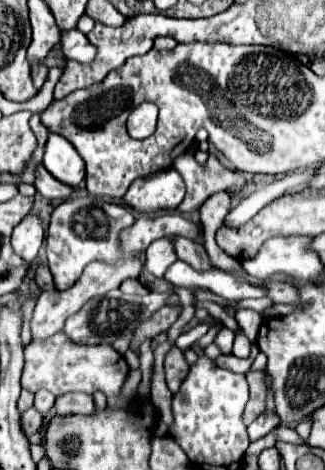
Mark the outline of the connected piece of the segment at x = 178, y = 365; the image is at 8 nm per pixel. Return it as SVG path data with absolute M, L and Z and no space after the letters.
M178 346L170 348L170 352L166 354L166 360L164 360L164 372L166 372L166 384L168 384L170 392L176 394L182 380L188 374L188 362L184 358L184 350L180 350Z

